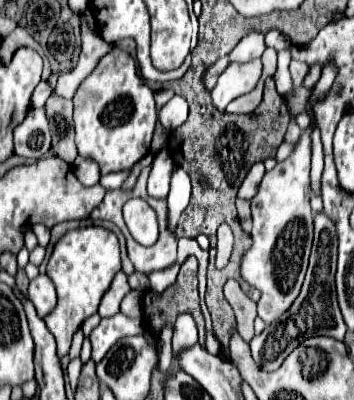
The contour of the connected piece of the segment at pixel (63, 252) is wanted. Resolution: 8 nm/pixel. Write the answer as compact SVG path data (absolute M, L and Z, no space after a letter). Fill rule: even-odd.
M79 227L67 231L57 243L47 263L47 275L57 287L57 305L43 317L47 329L57 341L57 355L65 357L73 339L73 333L83 325L83 321L97 313L101 297L111 287L111 281L121 271L119 241L113 231L103 227Z

